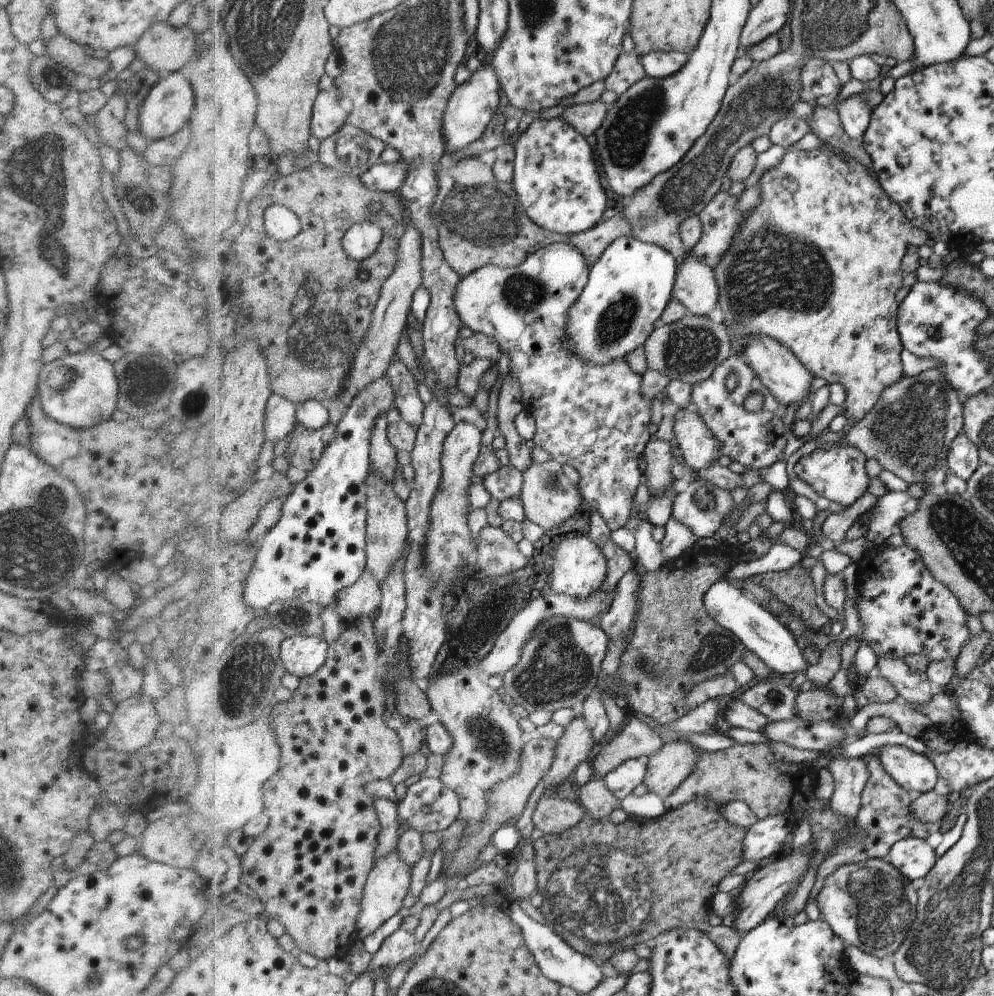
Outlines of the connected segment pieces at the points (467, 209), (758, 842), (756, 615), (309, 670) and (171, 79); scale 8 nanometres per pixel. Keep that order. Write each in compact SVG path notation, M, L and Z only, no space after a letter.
M475 155L458 160L453 166L438 166L440 194L432 208L434 220L440 228L440 244L446 260L458 272L460 278L472 274L480 267L498 265L518 268L530 254L550 244L571 244L589 260L591 267L617 238L630 235L630 223L622 212L614 214L602 224L595 224L588 231L577 235L563 235L534 224L526 214L511 182L502 182L494 176L492 166Z
M783 814L757 820L747 829L744 840L743 862L760 862L762 858L774 856L782 849L791 834L791 826Z
M726 577L716 580L708 588L703 603L707 613L721 627L733 632L741 640L744 648L756 654L772 670L773 675L796 675L808 667L802 647L790 630L752 596L740 590L735 581Z
M299 634L281 644L281 658L287 672L312 678L329 659L330 644L321 636Z
M177 71L162 76L159 82L150 90L148 97L140 108L138 116L139 132L150 142L173 136L189 123L194 106L195 95L186 72Z

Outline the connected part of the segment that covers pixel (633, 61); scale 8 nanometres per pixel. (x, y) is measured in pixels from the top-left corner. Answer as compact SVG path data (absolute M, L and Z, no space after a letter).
M636 51L621 52L613 71L604 80L604 86L606 91L615 92L619 96L644 77L646 72Z

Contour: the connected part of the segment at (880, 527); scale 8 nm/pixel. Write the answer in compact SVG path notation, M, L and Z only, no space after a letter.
M907 491L887 492L876 500L864 518L868 518L865 538L870 545L883 546L890 541L892 534L899 532L899 523L906 515L912 514L918 506L918 501Z

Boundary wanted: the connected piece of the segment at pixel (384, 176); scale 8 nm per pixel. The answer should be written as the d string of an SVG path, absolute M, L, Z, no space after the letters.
M400 161L393 165L380 162L362 176L362 182L372 190L400 192L407 175L408 162Z

